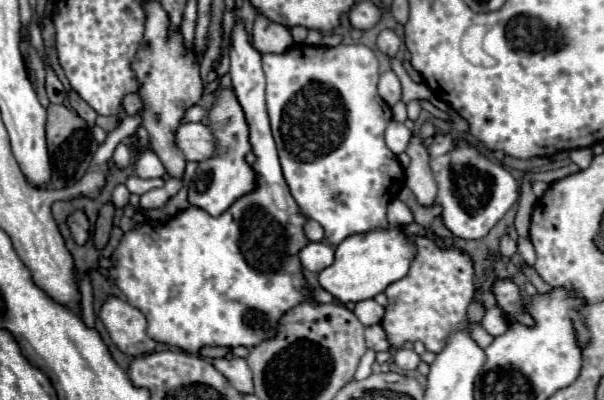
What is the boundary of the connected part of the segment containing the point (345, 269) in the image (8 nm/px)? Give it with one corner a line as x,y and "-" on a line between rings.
398,226
368,234
352,234
336,246
332,266
324,268
318,274
320,286
334,296
334,300
348,304
374,298
378,292
384,292
388,284
406,276
410,260
414,258
414,246
408,242
412,236
404,234

